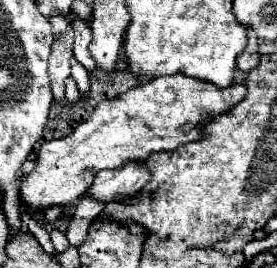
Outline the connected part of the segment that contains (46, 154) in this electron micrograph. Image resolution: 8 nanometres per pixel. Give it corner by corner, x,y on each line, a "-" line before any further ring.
163,75
115,99
101,101
93,109
93,117
83,121
71,135
43,143
37,167
21,177
21,203
31,211
69,205
83,197
99,171
121,169
129,161
145,161
155,151
173,151
187,141
199,139
199,131
207,121
231,111
245,95
247,87
243,83
219,89
187,75

